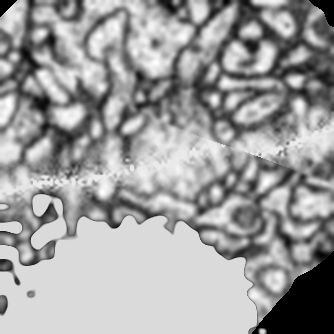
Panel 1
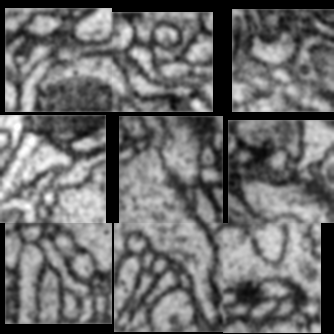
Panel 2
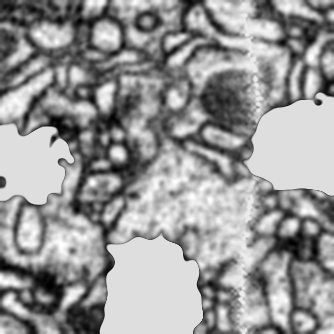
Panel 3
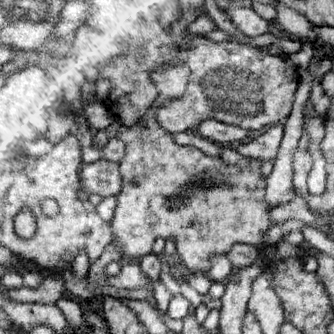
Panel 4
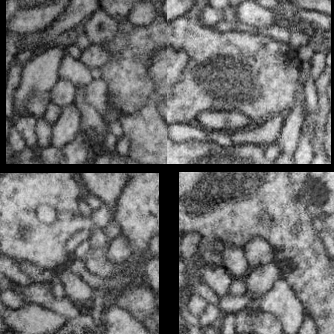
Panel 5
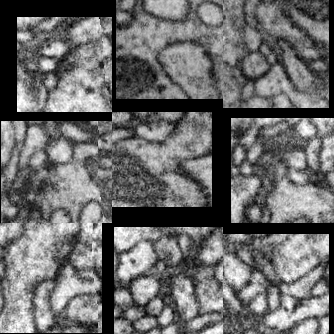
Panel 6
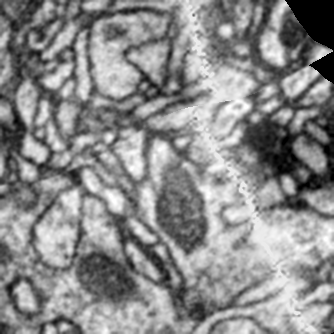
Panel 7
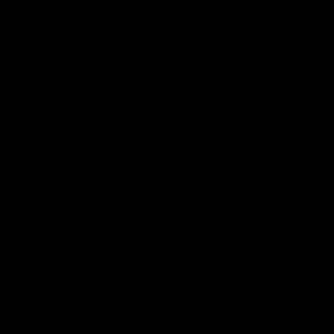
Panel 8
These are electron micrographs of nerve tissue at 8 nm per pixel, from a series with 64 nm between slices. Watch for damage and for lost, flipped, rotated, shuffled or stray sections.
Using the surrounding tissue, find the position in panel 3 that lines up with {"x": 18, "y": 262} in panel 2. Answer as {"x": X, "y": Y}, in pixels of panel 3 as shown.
{"x": 295, "y": 259}

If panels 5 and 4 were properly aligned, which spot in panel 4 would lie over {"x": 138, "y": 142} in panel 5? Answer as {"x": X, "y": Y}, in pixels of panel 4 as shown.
{"x": 130, "y": 148}

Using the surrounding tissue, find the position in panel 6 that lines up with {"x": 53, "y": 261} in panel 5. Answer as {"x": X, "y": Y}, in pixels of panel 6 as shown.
{"x": 281, "y": 276}

